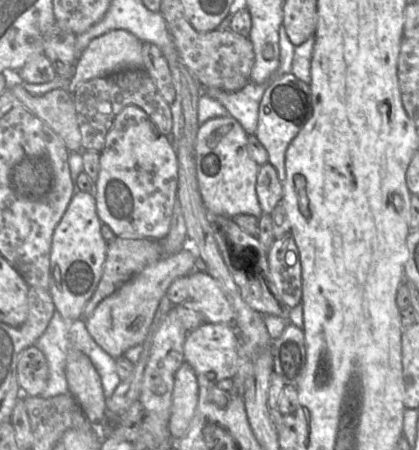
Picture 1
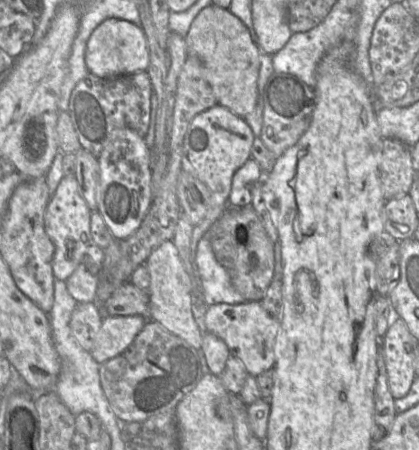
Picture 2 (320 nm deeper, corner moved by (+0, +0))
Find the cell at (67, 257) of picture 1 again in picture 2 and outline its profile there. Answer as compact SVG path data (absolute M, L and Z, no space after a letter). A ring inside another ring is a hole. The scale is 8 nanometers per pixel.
M64 175L45 212L45 230L55 247L52 261L55 279L66 281L82 261L87 249L93 245L91 214L91 209L80 193L76 176Z

